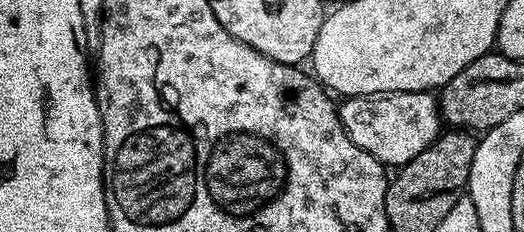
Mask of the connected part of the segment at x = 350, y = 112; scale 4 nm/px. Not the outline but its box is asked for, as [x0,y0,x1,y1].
[338,92,442,166]

